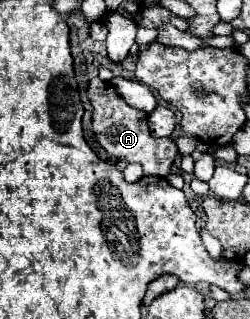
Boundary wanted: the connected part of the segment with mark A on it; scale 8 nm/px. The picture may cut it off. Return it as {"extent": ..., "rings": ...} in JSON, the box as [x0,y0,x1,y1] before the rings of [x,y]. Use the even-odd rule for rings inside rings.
{"extent":[88,79,178,177],"rings":[[[94,79],[88,87],[90,103],[94,107],[92,113],[92,131],[96,135],[96,141],[104,147],[104,151],[124,163],[140,163],[144,167],[144,175],[156,175],[166,177],[170,173],[170,167],[178,155],[178,149],[172,139],[154,137],[148,129],[148,115],[140,109],[130,107],[114,89],[112,83],[102,83]]]}

